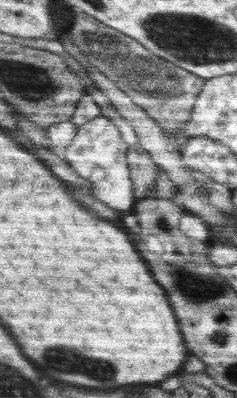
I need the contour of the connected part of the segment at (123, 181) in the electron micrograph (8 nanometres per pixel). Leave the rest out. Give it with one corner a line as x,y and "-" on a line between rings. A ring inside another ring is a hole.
99,115
77,128
72,142
61,149
63,159
83,178
93,186
93,196
101,200
106,208
116,209
122,216
132,213
131,208
137,201
133,195
133,184
130,176
129,164
127,163
127,150
129,145
122,140
120,131
116,125
104,115

